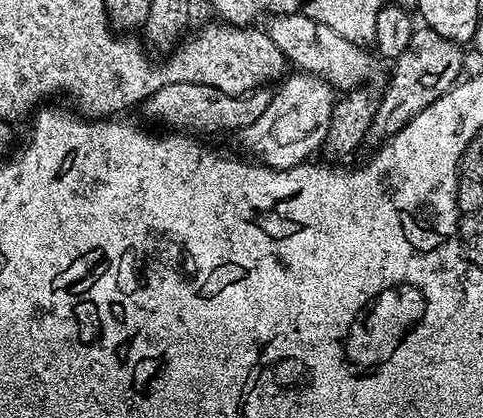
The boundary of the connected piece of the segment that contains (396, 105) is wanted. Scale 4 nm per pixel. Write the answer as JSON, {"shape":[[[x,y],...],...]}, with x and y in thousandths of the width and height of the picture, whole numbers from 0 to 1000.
{"shape":[[[876,60],[861,67],[855,89],[847,89],[847,117],[839,117],[839,127],[830,127],[830,136],[814,144],[818,160],[810,170],[810,191],[801,199],[793,227],[785,237],[785,258],[772,280],[772,289],[760,311],[758,340],[770,347],[795,342],[801,333],[812,333],[847,289],[855,289],[855,280],[863,270],[878,266],[888,251],[896,251],[896,242],[905,242],[917,225],[944,199],[952,196],[959,170],[959,122],[961,115],[948,103],[930,98],[921,89],[913,89],[901,72]]]}

